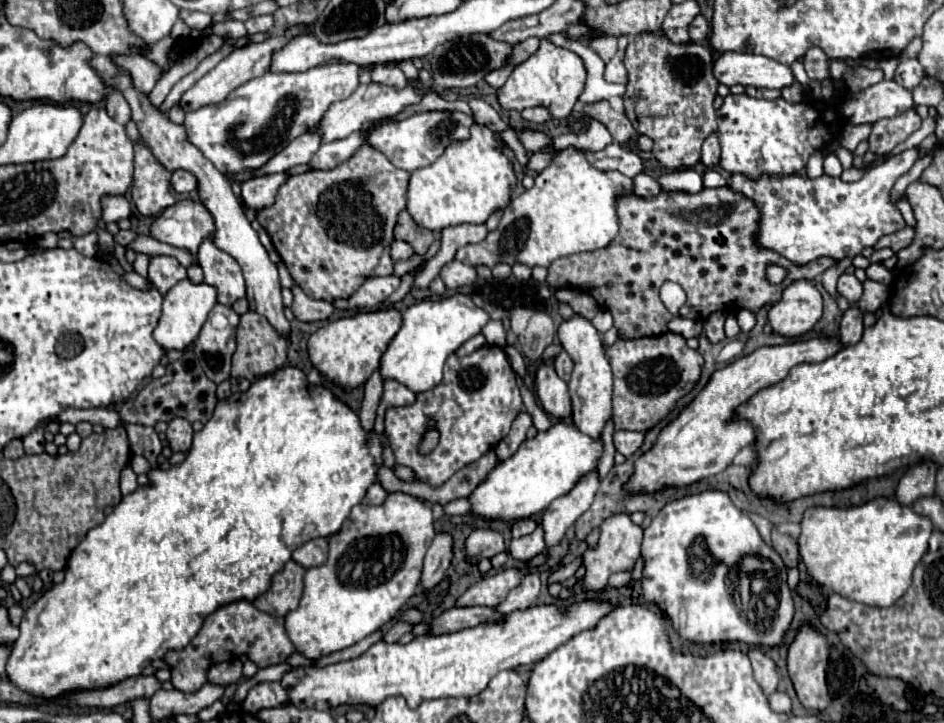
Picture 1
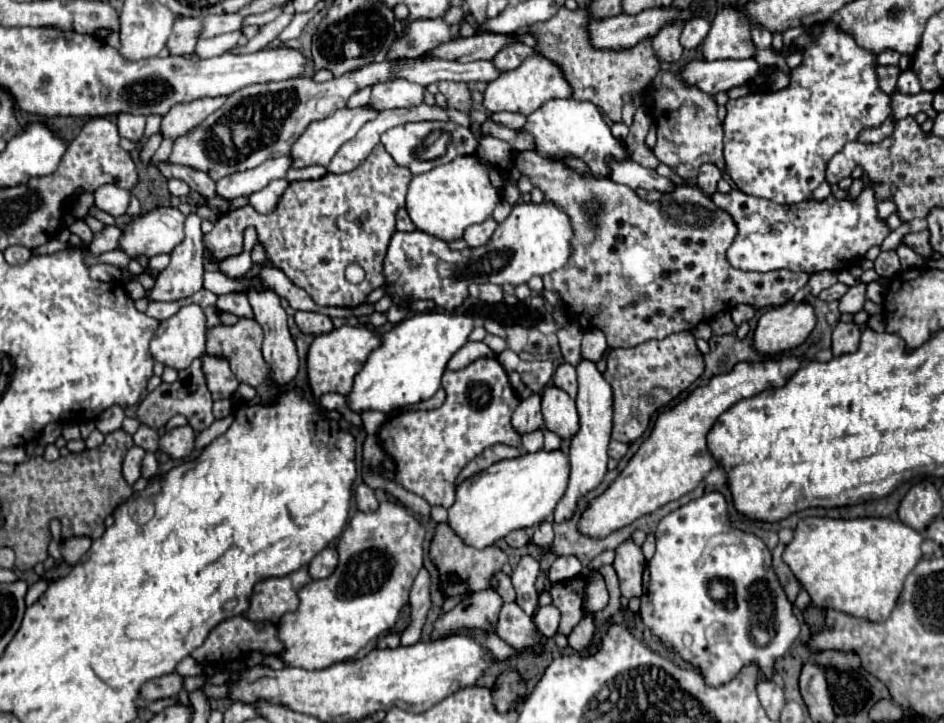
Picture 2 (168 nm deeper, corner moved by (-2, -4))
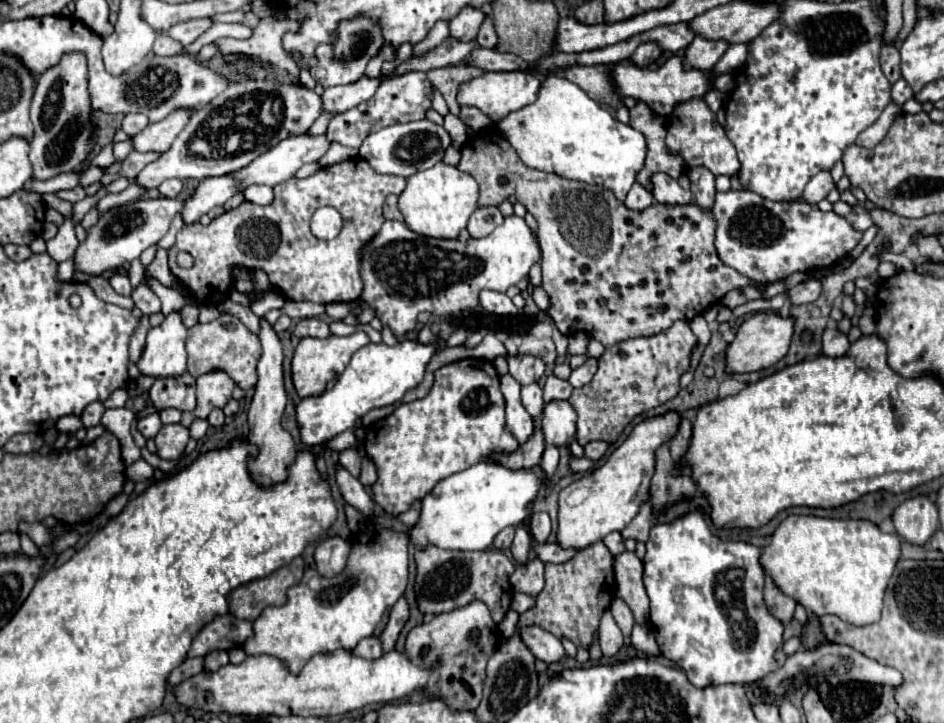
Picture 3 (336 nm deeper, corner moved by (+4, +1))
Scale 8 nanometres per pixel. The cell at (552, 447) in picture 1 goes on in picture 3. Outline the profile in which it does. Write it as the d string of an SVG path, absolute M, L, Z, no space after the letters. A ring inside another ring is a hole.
M481 461L439 481L439 485L435 485L435 489L423 497L421 519L411 529L409 539L415 543L415 547L439 545L441 549L457 551L489 549L501 529L523 523L523 519L529 515L529 505L537 499L539 489L545 485L549 485L549 481L539 465L515 471L493 461Z

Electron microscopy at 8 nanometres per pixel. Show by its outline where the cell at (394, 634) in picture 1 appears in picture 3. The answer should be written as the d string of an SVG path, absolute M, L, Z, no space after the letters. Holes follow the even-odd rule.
M365 637L363 641L357 643L355 653L359 653L359 657L367 657L367 659L375 659L383 653L383 645L379 637Z

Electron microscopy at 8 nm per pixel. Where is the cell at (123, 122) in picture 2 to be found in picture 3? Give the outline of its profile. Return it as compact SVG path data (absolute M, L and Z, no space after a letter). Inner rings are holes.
M129 113L129 115L125 115L125 119L123 119L123 123L121 123L121 129L127 133L127 135L131 135L131 137L135 137L141 129L145 129L149 125L149 119L147 117L143 117L143 115L139 115L139 113Z

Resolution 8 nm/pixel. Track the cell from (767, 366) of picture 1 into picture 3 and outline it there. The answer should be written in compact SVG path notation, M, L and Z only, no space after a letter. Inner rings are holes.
M667 411L657 417L643 419L631 431L631 435L617 447L605 465L593 473L573 481L559 493L559 527L557 543L561 547L585 549L601 541L611 531L621 531L641 511L643 503L651 499L651 477L655 475L655 451L679 431L683 415Z

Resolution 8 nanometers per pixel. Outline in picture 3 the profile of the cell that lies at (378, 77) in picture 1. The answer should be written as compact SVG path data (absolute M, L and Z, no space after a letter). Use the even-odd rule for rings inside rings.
M407 73L407 77L393 77L391 81L383 81L379 93L375 93L371 101L363 101L361 105L335 115L327 127L327 137L347 147L359 147L367 135L383 127L389 127L393 123L409 123L409 121L423 119L427 107L431 107L431 97L433 97L433 89L425 73Z

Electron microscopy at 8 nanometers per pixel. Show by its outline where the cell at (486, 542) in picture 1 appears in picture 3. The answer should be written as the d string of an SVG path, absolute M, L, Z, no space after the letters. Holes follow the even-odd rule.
M427 545L415 551L417 579L415 593L417 605L423 613L445 613L455 607L463 607L475 599L483 601L495 623L501 623L511 605L511 585L509 575L513 573L513 563L499 549L485 551L445 551L435 545Z

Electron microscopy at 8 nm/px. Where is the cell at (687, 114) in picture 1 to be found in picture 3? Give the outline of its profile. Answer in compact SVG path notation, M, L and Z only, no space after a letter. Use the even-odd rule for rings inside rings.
M699 97L677 103L671 115L667 115L665 143L667 143L667 151L671 155L679 155L685 161L687 169L703 165L711 169L713 175L727 175L727 177L733 177L739 171L739 159L735 153L735 147L727 139L723 127L717 123L715 113Z

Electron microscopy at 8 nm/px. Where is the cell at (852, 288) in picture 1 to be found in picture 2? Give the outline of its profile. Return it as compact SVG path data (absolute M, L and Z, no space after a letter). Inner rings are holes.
M837 282L837 284L833 284L831 288L827 288L827 290L823 290L823 292L819 292L819 300L825 300L825 302L833 302L833 300L839 300L845 292L849 290L849 286L845 286L845 284L841 284L841 282Z

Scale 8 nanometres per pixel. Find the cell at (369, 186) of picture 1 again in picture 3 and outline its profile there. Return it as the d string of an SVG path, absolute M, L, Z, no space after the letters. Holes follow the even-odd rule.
M357 157L351 161L343 161L331 167L321 167L315 175L299 179L291 177L279 185L275 185L275 199L271 205L251 205L249 201L243 201L237 209L225 211L223 215L215 217L207 227L201 223L185 225L177 233L177 243L169 249L169 267L171 273L181 279L181 283L187 289L187 295L195 297L201 305L215 305L219 297L225 297L231 293L231 269L235 265L247 267L247 269L263 269L269 275L271 285L285 297L293 301L315 301L315 303L335 303L335 301L353 301L359 299L363 291L363 279L361 279L361 253L365 245L379 233L381 225L385 223L381 207L387 195L395 193L399 195L407 185L405 177L397 175L381 175L377 173L365 159ZM319 207L335 207L343 217L343 229L333 241L319 241L309 233L309 221L311 215ZM187 251L193 257L193 267L185 269L177 263L177 253Z

